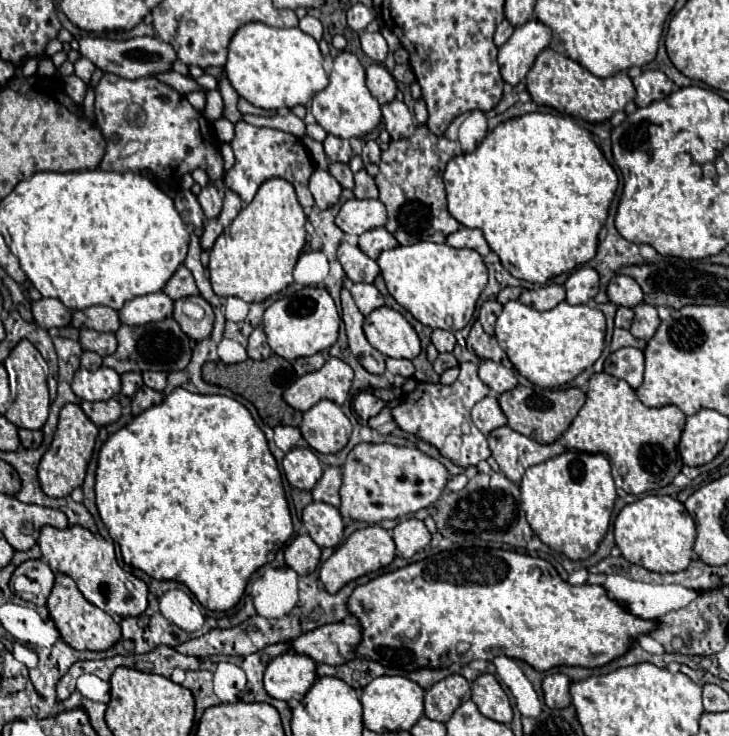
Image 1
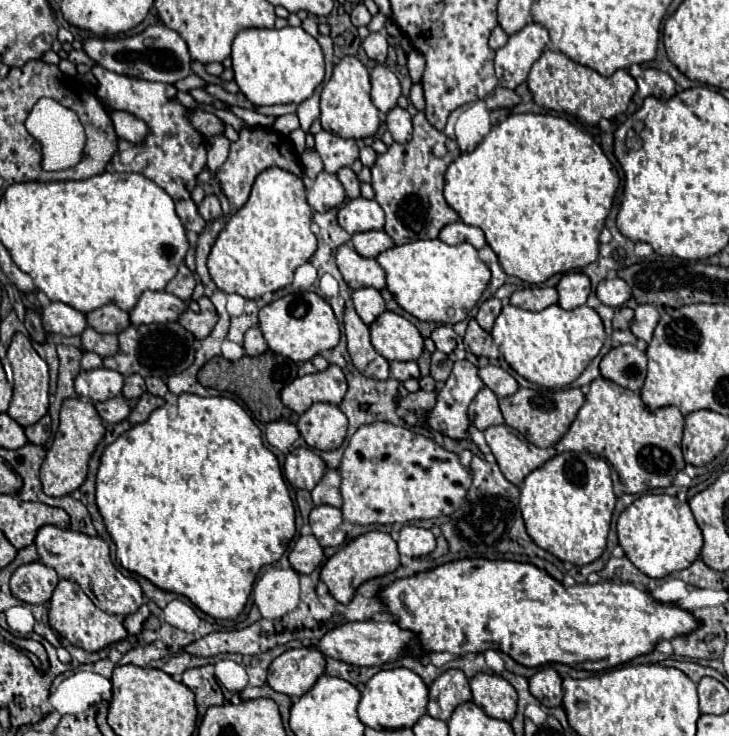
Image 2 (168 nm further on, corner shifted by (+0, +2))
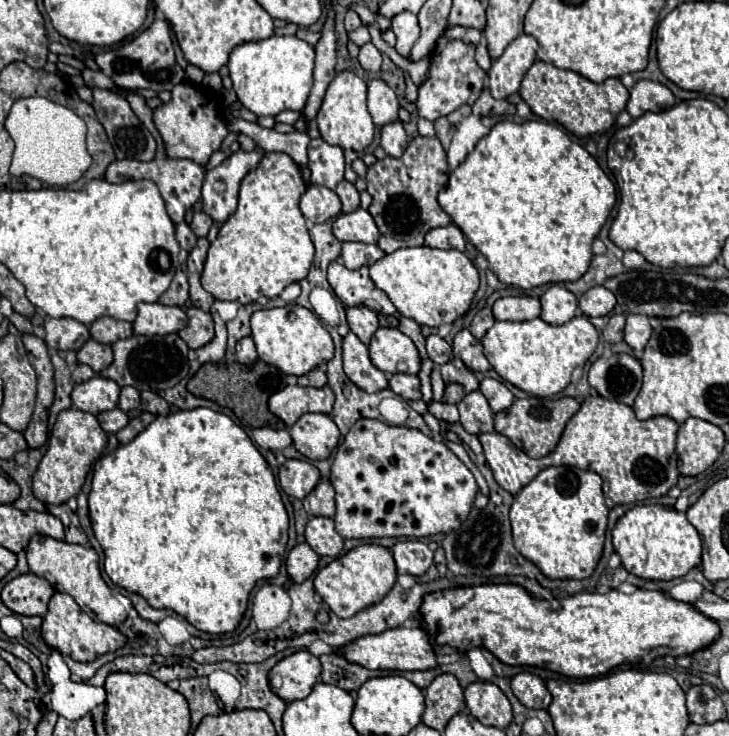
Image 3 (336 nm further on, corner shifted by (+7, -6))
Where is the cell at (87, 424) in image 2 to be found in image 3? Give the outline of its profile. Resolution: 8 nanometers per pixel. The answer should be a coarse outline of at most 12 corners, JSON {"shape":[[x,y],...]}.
{"shape":[[78,408],[58,414],[34,496],[78,496],[108,434]]}

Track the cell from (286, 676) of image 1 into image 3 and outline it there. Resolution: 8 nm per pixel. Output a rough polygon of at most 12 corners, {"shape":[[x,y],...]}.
{"shape":[[308,650],[282,658],[272,688],[286,702],[302,700],[320,676],[320,660]]}

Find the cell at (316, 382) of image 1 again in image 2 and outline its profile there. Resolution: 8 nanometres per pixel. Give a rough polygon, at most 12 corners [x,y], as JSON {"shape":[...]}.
{"shape":[[323,372],[295,378],[281,400],[303,414],[315,402],[341,404],[345,372]]}

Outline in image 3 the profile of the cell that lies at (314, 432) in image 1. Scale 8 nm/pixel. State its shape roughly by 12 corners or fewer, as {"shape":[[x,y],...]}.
{"shape":[[304,414],[292,426],[294,448],[324,460],[340,432],[328,414]]}

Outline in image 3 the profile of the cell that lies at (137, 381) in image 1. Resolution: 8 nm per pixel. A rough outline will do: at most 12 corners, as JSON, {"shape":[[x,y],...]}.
{"shape":[[122,388],[118,408],[130,412],[140,406],[136,388]]}

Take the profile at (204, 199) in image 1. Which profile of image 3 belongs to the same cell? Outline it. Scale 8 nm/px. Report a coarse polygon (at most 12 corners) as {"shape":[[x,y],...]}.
{"shape":[[196,212],[190,224],[198,238],[206,236],[212,218],[204,212]]}

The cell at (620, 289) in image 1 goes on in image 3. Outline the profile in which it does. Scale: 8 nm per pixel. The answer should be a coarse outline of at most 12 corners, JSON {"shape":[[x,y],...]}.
{"shape":[[594,286],[578,298],[586,316],[606,316],[616,306],[608,288]]}

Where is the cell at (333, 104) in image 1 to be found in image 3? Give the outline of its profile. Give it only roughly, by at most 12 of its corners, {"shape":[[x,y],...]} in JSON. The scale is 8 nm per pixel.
{"shape":[[336,74],[316,116],[328,144],[366,150],[374,124],[366,84]]}

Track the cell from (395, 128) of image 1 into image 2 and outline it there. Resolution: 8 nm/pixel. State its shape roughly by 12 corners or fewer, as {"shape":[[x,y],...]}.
{"shape":[[399,106],[387,114],[393,140],[411,140],[411,114]]}

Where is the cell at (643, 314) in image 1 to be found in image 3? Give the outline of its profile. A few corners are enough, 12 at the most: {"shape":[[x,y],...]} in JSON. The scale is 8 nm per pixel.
{"shape":[[628,314],[624,342],[642,352],[652,334],[648,316]]}

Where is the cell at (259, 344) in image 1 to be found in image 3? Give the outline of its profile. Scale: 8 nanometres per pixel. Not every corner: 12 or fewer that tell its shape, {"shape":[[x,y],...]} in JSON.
{"shape":[[250,336],[236,344],[236,360],[240,364],[254,364],[258,360]]}

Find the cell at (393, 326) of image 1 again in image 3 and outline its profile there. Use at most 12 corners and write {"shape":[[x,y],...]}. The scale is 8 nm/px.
{"shape":[[378,328],[368,348],[386,374],[420,372],[414,342]]}

